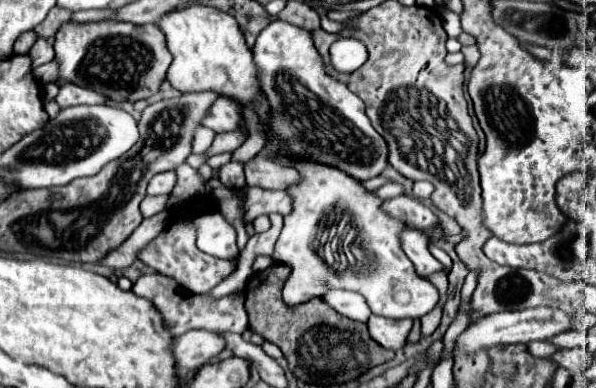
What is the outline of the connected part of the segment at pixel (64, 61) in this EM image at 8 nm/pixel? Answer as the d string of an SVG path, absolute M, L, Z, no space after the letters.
M65 23L55 35L59 77L101 93L107 101L139 101L155 95L167 77L171 53L157 25L133 23Z

